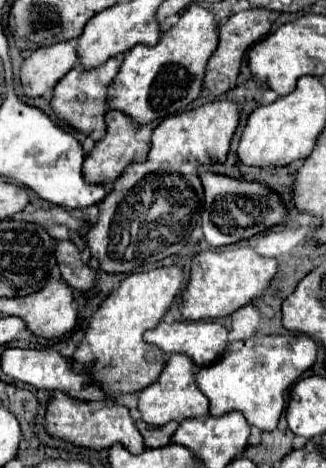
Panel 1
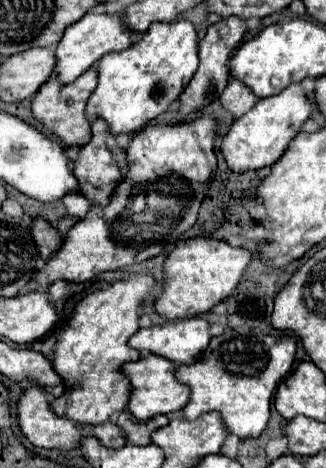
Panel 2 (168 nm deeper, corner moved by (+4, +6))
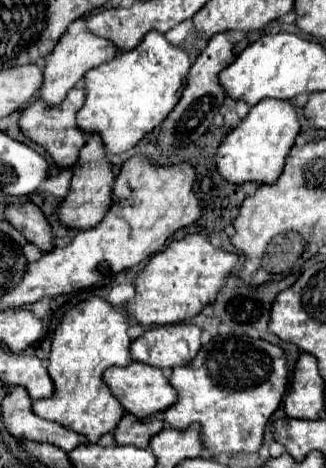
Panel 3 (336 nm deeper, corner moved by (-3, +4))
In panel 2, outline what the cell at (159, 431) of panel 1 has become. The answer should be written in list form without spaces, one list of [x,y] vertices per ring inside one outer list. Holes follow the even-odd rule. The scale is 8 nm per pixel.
[[[122,410],[116,418],[116,424],[120,426],[120,430],[126,434],[126,440],[130,444],[136,444],[136,446],[148,446],[150,444],[150,434],[162,426],[168,424],[168,418],[166,416],[154,416],[146,422],[142,420],[136,420],[128,410]]]

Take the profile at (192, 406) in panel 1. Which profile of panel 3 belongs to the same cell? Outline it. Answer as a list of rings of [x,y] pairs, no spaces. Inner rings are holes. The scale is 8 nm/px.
[[[131,362],[125,368],[109,368],[105,370],[103,380],[111,388],[111,392],[117,396],[117,400],[123,404],[123,408],[137,418],[147,418],[157,412],[165,412],[169,406],[177,402],[177,392],[169,384],[163,370],[143,364],[143,362]]]

